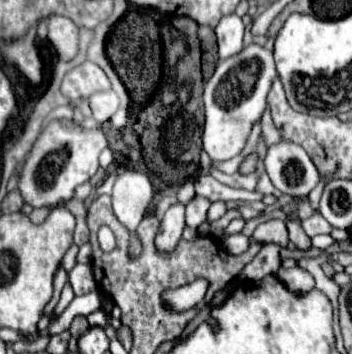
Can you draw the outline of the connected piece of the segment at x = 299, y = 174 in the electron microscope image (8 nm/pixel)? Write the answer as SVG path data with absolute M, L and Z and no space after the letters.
M293 142L269 146L263 164L273 186L293 198L307 198L321 180L309 154Z

